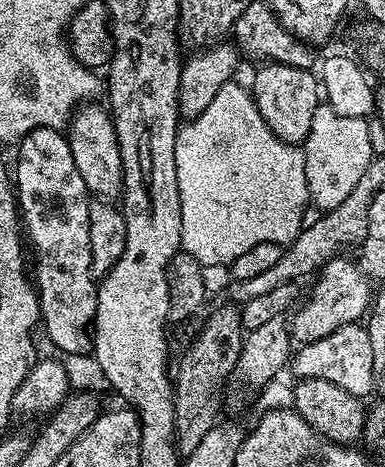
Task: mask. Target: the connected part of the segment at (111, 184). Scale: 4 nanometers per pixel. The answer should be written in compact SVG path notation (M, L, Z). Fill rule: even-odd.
M85 102L79 105L72 114L66 135L70 154L74 154L74 166L78 166L78 174L82 174L82 182L86 182L89 193L96 198L116 198L124 190L122 154L118 146L112 113L103 103L101 104Z

